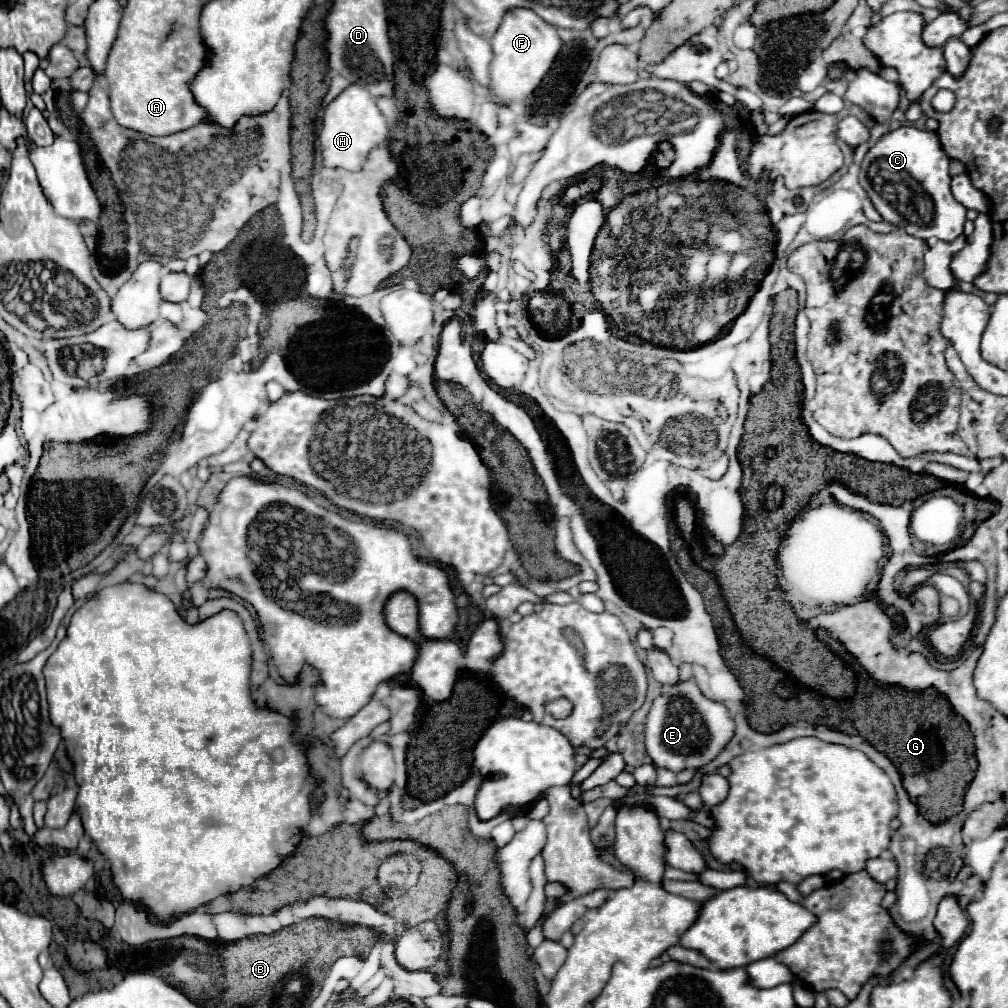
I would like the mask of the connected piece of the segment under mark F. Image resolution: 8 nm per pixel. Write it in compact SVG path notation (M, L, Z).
M511 8L503 14L503 20L497 32L491 36L493 60L491 60L491 82L493 92L503 102L517 102L525 100L535 92L541 84L549 68L553 66L557 54L561 52L561 38L557 28L545 20L541 20L529 8Z

